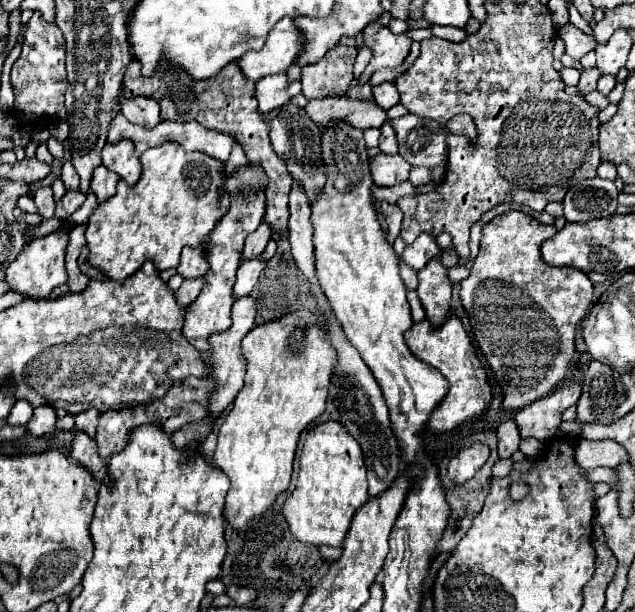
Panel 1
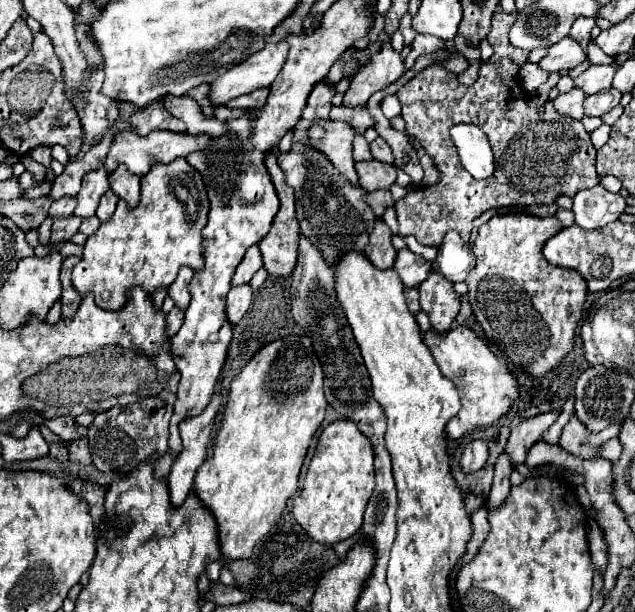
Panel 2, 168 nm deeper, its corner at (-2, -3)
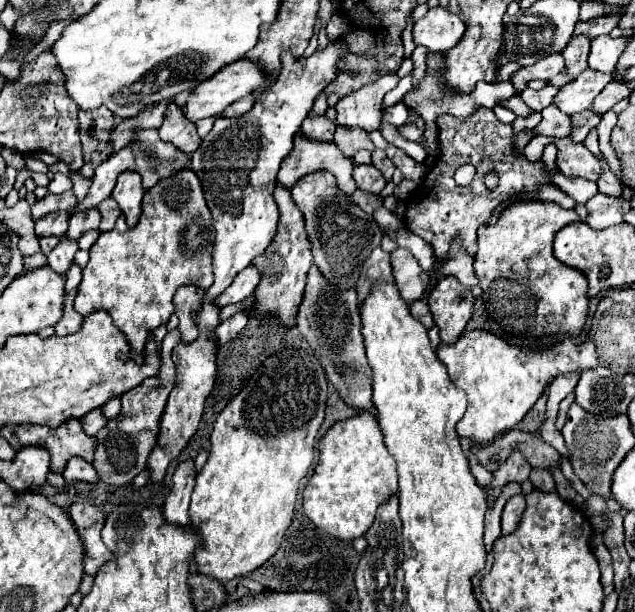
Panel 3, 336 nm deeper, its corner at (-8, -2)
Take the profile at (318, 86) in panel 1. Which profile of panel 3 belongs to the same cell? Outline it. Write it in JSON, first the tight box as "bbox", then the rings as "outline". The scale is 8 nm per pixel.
{"bbox":[302,114,336,140],"outline":[[[326,114],[322,116],[308,116],[302,124],[302,134],[310,136],[310,138],[318,138],[318,140],[332,140],[334,136],[334,130],[336,130],[336,124],[332,120],[326,118]]]}

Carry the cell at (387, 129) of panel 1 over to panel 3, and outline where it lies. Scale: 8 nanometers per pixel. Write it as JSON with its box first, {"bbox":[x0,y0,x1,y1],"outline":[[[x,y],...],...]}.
{"bbox":[372,148,396,180],"outline":[[[374,148],[374,152],[372,152],[372,164],[374,164],[388,180],[392,178],[392,172],[396,170],[394,162],[390,162],[390,158],[386,156],[386,152],[380,150],[380,148]]]}

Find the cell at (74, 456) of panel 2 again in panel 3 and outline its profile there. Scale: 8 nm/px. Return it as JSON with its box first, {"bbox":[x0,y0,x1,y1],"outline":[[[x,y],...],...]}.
{"bbox":[64,456,98,482],"outline":[[[74,456],[74,458],[68,460],[66,470],[64,470],[64,478],[66,478],[66,482],[74,482],[74,480],[98,482],[98,474],[96,474],[94,466],[80,456]]]}

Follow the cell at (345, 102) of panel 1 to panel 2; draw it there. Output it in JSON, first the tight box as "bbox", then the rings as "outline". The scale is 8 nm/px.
{"bbox":[292,119,358,185],"outline":[[[300,119],[294,127],[294,137],[292,141],[308,141],[314,149],[320,149],[344,173],[344,177],[356,185],[358,175],[354,169],[354,159],[352,159],[352,139],[356,137],[356,131],[342,123],[342,121],[306,121]]]}

